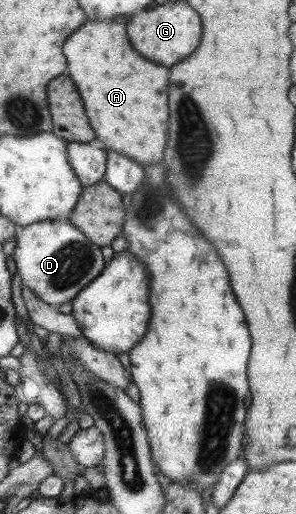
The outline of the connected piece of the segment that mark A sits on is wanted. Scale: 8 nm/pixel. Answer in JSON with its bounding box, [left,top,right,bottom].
[63,16,167,165]

